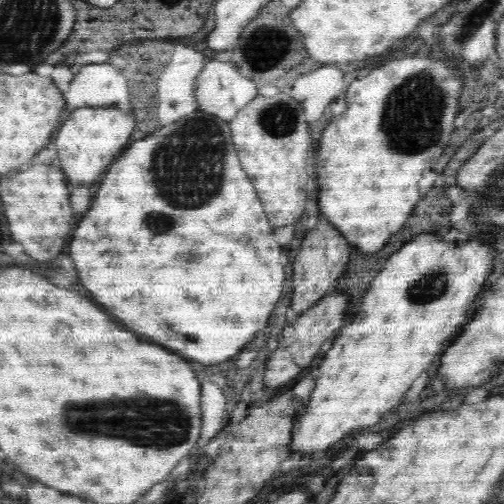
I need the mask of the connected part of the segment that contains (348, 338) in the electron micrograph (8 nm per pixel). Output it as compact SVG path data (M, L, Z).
M430 234L418 236L416 240L412 239L412 242L392 253L381 270L371 282L374 284L374 292L366 292L364 304L356 318L352 324L342 328L340 336L320 366L314 390L310 392L310 400L306 408L298 412L298 420L292 428L292 454L306 456L314 452L326 452L350 432L378 424L382 416L404 398L404 392L412 386L412 382L432 366L440 348L456 334L460 322L466 322L470 306L482 292L492 270L492 246L470 240L456 248Z

